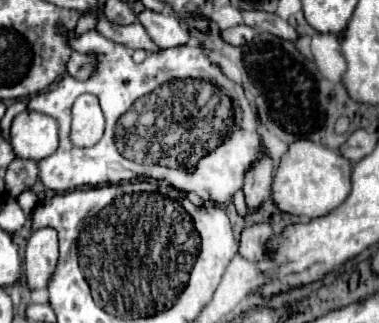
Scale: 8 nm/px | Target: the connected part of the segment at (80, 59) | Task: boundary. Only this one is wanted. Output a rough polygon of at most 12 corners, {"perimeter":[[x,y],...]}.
{"perimeter":[[72,52],[68,74],[86,80],[96,64],[94,56]]}

